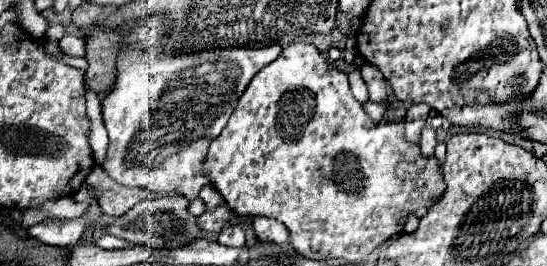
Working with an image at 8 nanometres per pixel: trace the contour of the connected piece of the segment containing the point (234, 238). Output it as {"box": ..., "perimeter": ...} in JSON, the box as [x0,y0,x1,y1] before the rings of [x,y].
{"box":[217,226,245,246],"perimeter":[[[227,226],[219,232],[217,242],[223,246],[245,246],[245,232],[241,226]]]}

